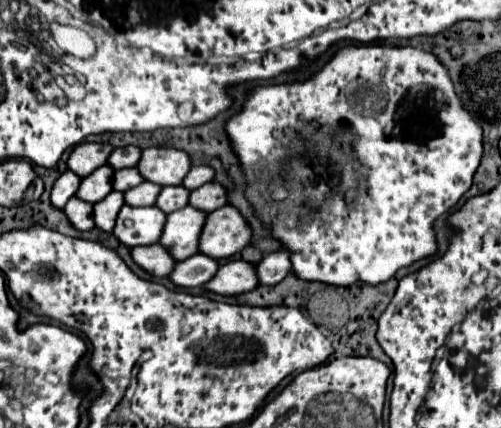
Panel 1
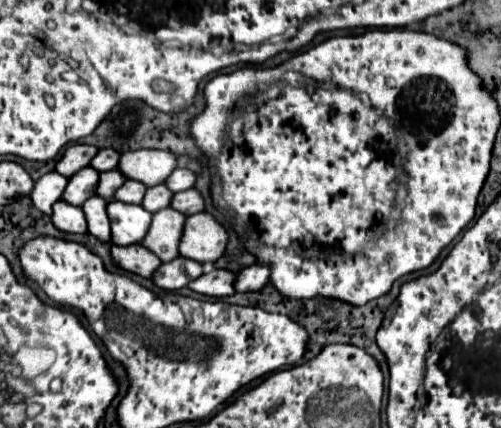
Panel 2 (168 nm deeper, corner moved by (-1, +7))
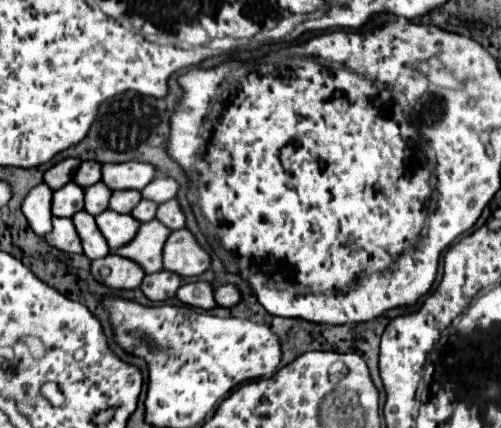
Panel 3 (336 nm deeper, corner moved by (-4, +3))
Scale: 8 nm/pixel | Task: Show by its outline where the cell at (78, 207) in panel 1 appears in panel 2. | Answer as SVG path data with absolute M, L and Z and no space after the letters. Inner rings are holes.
M63 200L53 204L51 222L57 224L57 228L61 232L69 232L69 234L85 234L87 232L85 214L81 214L81 208L71 206L71 204L63 202Z

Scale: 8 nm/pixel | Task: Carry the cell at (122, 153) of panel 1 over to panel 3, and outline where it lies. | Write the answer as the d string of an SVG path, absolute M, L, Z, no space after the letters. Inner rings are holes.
M94 160L82 162L76 176L74 176L74 182L80 184L82 188L88 188L88 186L100 182L100 180L102 180L102 166L98 162L94 162Z

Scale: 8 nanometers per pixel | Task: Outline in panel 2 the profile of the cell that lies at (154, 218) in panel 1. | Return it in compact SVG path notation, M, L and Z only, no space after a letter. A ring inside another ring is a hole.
M111 200L107 204L107 216L111 222L111 242L117 246L131 246L143 240L153 214L143 206Z

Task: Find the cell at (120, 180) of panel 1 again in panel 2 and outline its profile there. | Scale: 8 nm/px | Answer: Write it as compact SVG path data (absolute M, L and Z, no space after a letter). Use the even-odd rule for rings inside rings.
M109 170L99 174L99 182L97 182L97 192L95 196L103 196L103 200L111 200L115 190L125 182L125 176L119 170Z

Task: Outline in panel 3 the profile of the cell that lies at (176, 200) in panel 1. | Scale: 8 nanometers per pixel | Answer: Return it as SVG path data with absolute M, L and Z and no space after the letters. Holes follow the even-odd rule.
M140 200L140 204L130 214L140 222L148 222L156 216L156 210L158 210L158 204L154 200Z

